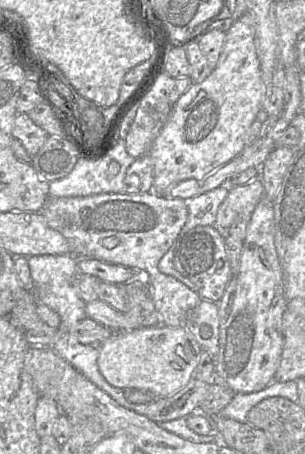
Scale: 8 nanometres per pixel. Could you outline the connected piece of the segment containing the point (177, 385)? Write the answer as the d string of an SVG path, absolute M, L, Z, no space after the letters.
M184 325L141 327L113 335L99 345L97 364L109 384L123 390L153 392L157 398L170 396L194 378L203 348Z

